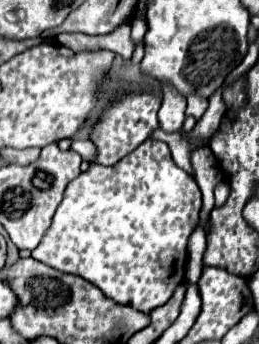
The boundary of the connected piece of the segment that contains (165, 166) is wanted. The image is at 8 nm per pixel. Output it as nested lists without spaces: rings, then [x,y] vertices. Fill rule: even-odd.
[[[147,139],[117,165],[91,165],[87,173],[81,173],[67,185],[65,197],[55,211],[51,229],[31,257],[57,271],[87,279],[89,283],[97,285],[105,297],[119,305],[131,305],[147,315],[165,305],[173,291],[185,283],[187,241],[199,223],[199,211],[201,191],[195,179],[173,163],[169,147],[163,141]]]

